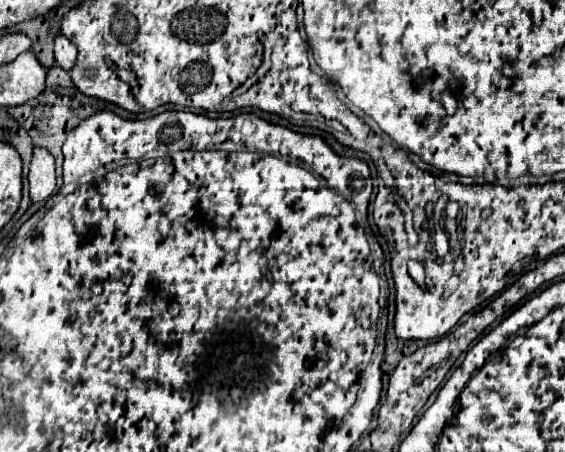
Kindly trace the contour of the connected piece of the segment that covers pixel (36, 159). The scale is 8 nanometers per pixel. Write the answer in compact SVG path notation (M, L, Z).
M35 149L29 169L29 197L31 203L41 203L53 195L55 189L55 165L53 155L47 149Z

